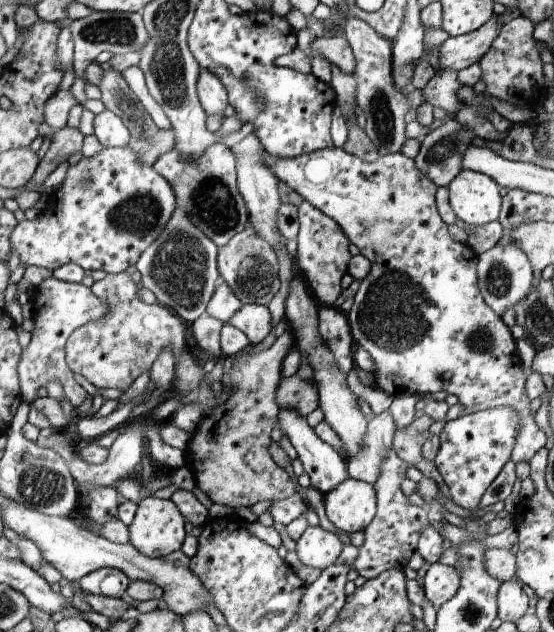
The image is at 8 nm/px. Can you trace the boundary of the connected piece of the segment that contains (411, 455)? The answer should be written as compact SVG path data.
M424 415L410 423L410 427L406 431L400 431L400 429L394 431L392 449L408 466L418 464L422 460L421 445L423 440L421 436L432 423L432 419Z

